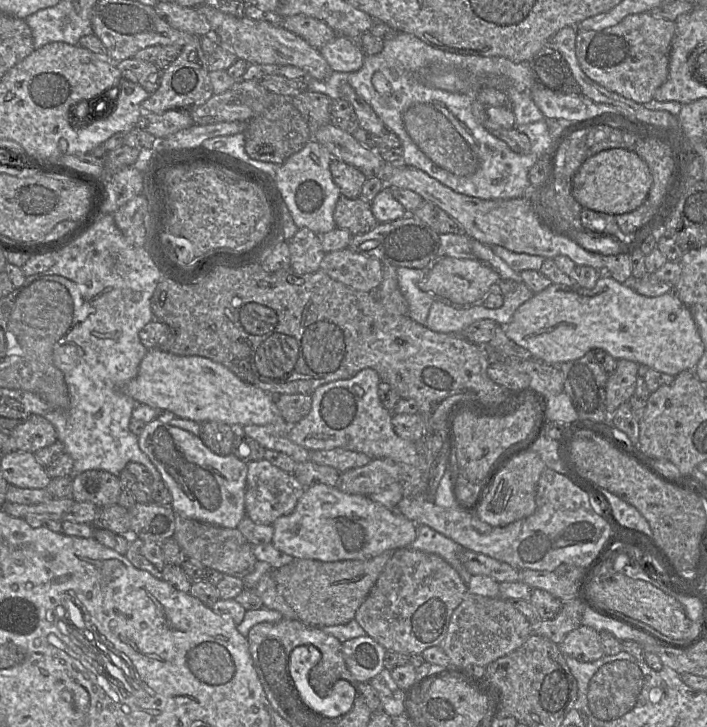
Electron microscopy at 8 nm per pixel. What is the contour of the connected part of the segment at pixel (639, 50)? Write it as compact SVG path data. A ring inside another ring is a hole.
M643 12L630 14L618 24L601 31L577 31L575 51L580 67L605 89L638 104L646 104L668 78L675 24Z

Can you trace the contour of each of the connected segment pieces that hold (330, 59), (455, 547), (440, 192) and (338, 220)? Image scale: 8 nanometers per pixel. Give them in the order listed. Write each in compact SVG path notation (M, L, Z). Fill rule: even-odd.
M339 35L323 45L319 52L335 72L358 71L365 58L365 53L356 41Z
M417 525L417 537L410 546L415 550L436 554L449 563L468 587L471 574L460 561L465 548L426 525Z
M384 163L376 177L381 179L386 186L412 190L423 200L438 206L463 227L467 236L485 245L498 245L516 253L544 258L553 259L563 255L579 265L590 266L601 271L601 274L605 273L605 265L599 253L587 251L570 237L555 234L542 227L528 196L511 199L480 199L467 196L445 186L424 171L405 164Z
M342 195L336 202L333 219L336 227L347 230L352 235L365 234L378 223L369 202L361 197L349 199Z

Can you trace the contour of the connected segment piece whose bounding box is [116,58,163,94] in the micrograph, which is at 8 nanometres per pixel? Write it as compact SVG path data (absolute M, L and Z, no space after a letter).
M129 58L116 64L124 78L141 85L149 94L160 86L162 72L156 65L147 61Z

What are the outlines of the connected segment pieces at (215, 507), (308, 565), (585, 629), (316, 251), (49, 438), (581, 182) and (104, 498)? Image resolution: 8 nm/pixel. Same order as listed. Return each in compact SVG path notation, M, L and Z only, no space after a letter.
M165 414L146 423L142 433L138 436L138 440L141 451L155 465L168 488L172 496L171 505L176 515L218 527L236 528L238 526L246 515L247 463L233 453L226 456L215 454L203 443L200 436L169 424L168 415Z
M394 551L364 560L324 562L313 559L294 559L272 570L277 591L297 613L301 622L309 626L347 624L364 602Z
M585 625L571 631L558 645L563 655L582 662L593 662L605 656L599 632Z
M299 228L287 242L290 251L290 268L295 273L307 274L320 270L325 252L317 234L308 228Z
M30 415L25 422L12 429L10 435L15 441L17 451L31 453L35 453L58 440L54 426L39 415Z
M614 148L585 159L572 179L572 195L583 208L621 215L634 211L645 201L652 183L647 164L635 152Z
M87 470L73 478L75 502L91 502L99 508L118 504L122 491L119 477L104 470Z

